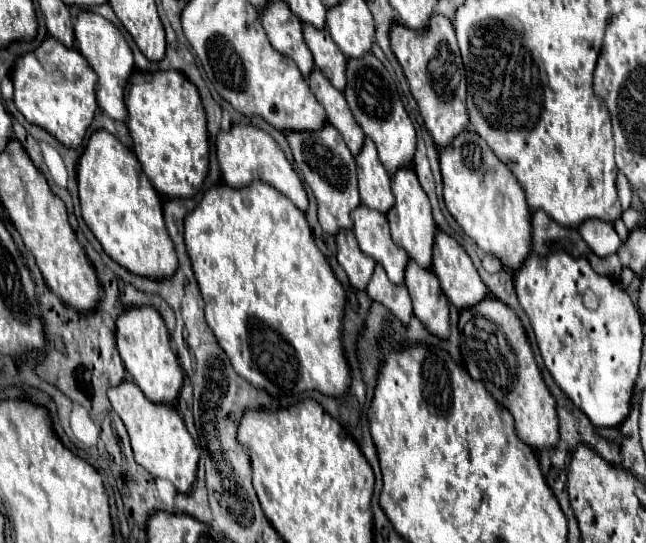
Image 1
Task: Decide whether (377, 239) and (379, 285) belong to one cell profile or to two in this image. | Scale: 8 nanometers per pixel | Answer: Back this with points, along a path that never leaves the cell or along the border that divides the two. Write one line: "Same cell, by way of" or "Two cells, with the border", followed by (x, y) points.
Two cells, with the border (377, 264), (380, 264), (384, 268), (384, 271), (386, 272), (388, 279), (394, 285), (403, 284)

